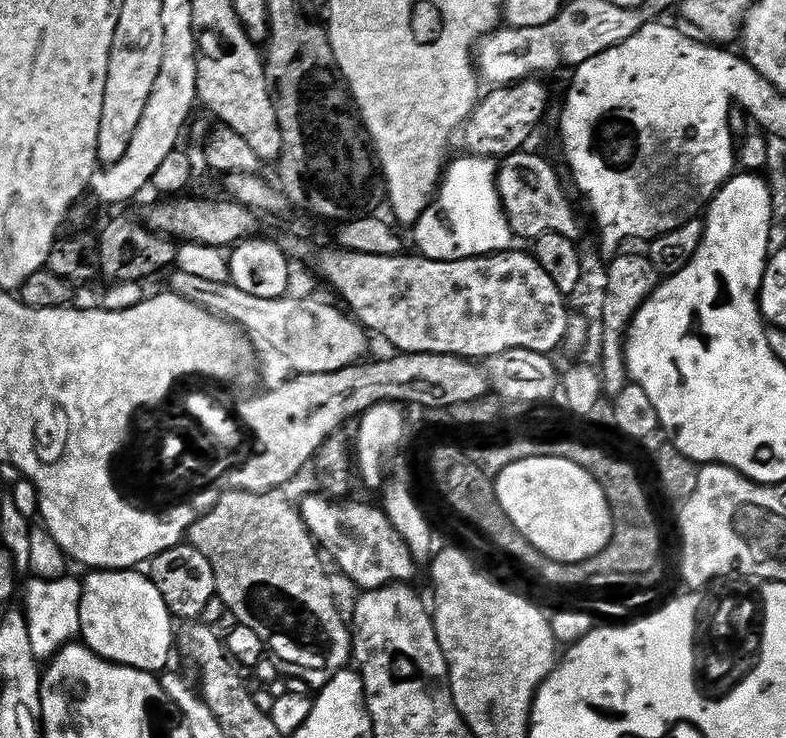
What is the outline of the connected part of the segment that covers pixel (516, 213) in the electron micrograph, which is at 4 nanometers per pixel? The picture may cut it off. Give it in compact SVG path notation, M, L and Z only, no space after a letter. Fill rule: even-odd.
M521 150L503 157L496 174L496 189L512 227L513 237L520 239L521 236L528 242L535 242L540 236L553 232L572 241L579 241L579 236L584 232L584 224L576 217L576 208L559 174L552 169L550 161L528 151Z

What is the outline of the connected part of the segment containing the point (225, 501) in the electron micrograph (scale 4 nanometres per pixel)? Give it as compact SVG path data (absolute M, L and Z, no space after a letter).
M228 490L221 495L220 499L215 501L201 516L196 519L195 525L188 529L186 537L187 543L193 544L198 550L202 550L202 554L206 554L206 562L214 565L214 582L216 583L216 596L226 607L232 611L232 616L236 624L242 626L250 626L251 629L258 634L264 643L265 649L281 665L295 664L297 666L306 666L308 668L317 669L328 672L333 666L344 666L344 664L353 659L352 655L352 633L349 625L344 622L341 615L338 614L337 607L334 606L333 591L334 585L328 577L328 572L324 569L325 557L322 555L321 549L318 547L316 539L310 534L310 530L304 524L304 519L300 516L300 509L295 503L288 501L287 491L275 490L272 492L262 492L260 494L252 494L244 491Z

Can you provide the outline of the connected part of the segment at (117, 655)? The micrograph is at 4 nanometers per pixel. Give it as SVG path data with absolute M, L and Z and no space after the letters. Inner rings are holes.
M92 570L82 580L82 598L80 599L80 636L90 651L112 664L121 664L127 668L136 668L140 672L160 674L169 667L168 659L174 648L174 617L166 606L158 586L154 586L151 575L140 570L121 570L106 572Z

